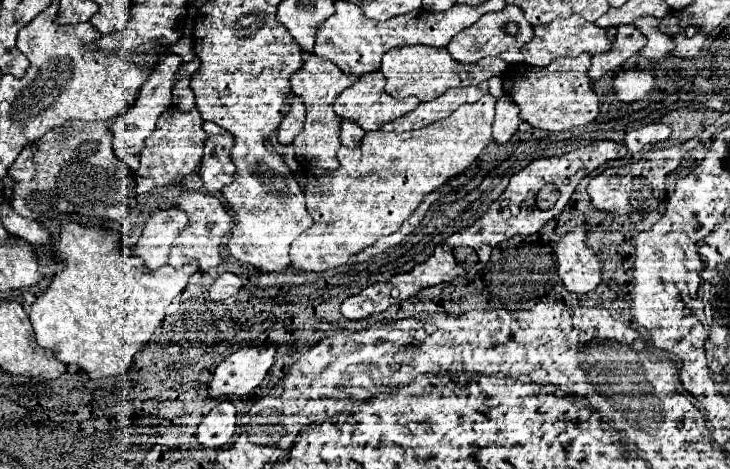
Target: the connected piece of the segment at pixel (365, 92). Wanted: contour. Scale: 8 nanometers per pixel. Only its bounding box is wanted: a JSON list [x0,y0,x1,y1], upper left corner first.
[334,73,420,131]

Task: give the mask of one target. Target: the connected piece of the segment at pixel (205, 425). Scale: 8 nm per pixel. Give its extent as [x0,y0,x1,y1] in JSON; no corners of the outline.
[198,399,236,449]

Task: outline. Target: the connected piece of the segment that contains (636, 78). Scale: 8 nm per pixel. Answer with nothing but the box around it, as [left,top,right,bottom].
[614,71,655,103]

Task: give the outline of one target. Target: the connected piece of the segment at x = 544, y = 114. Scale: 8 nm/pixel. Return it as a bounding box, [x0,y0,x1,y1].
[502,55,598,131]

